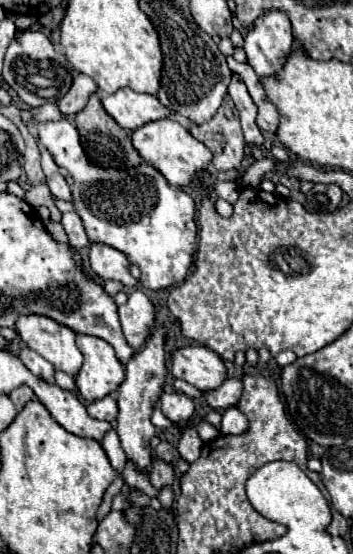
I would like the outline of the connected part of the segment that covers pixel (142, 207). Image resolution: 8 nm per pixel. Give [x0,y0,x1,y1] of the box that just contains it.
[39,117,197,291]

